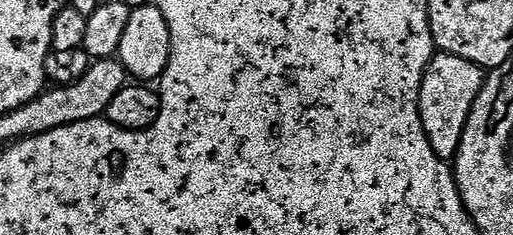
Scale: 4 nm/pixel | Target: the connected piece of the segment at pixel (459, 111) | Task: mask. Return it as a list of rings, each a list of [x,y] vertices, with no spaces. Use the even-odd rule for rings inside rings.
[[[439,52],[431,57],[431,65],[427,67],[423,88],[419,92],[419,117],[429,138],[429,146],[433,146],[442,160],[454,161],[459,153],[473,102],[477,102],[477,94],[481,94],[484,79],[484,69],[465,58],[457,58],[448,52]]]

